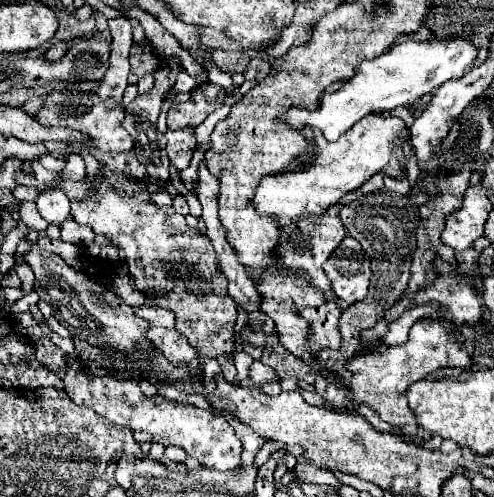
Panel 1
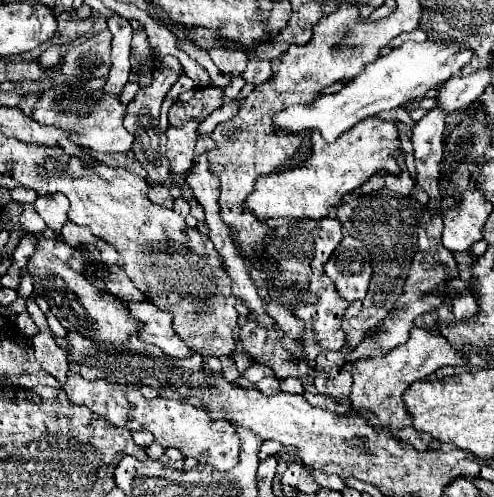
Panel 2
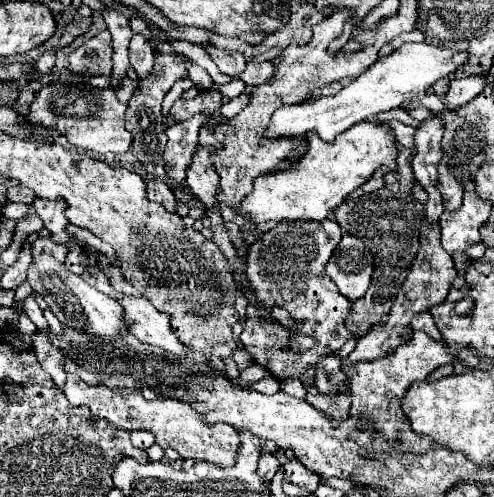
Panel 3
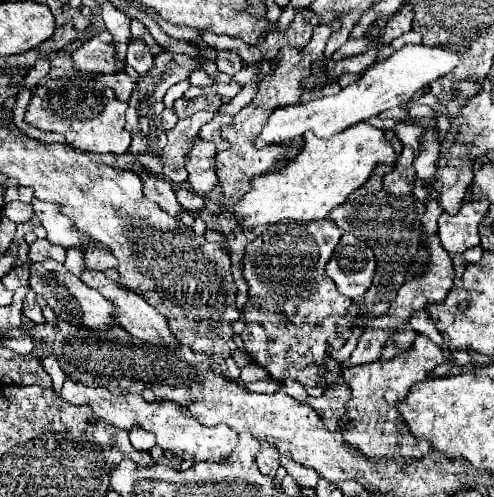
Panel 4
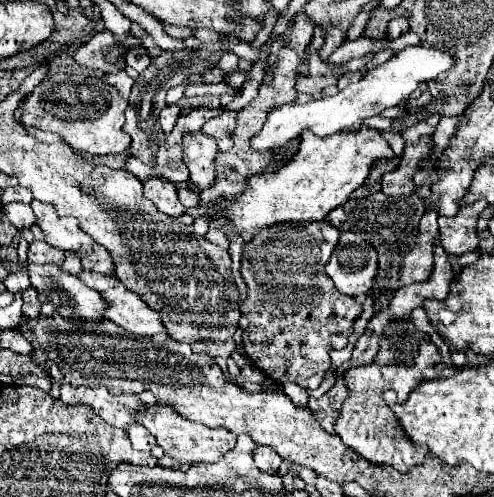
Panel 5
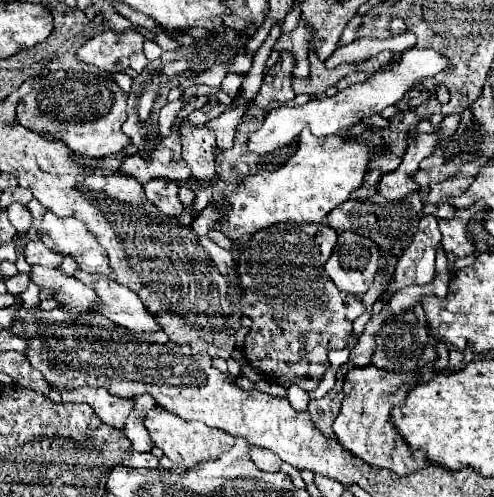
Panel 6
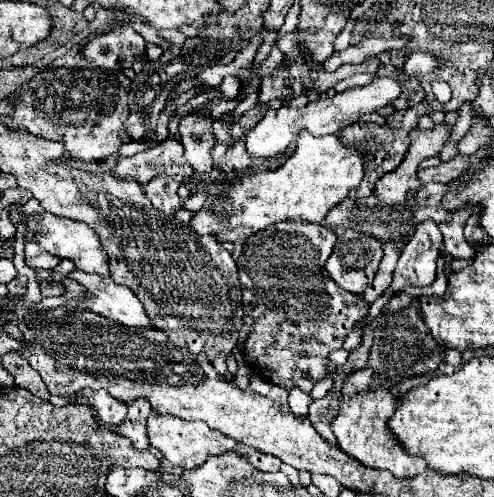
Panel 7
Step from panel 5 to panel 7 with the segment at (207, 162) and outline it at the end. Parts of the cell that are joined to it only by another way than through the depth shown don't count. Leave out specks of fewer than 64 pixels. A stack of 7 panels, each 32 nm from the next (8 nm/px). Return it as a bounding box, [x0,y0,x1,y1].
[180,114,216,174]

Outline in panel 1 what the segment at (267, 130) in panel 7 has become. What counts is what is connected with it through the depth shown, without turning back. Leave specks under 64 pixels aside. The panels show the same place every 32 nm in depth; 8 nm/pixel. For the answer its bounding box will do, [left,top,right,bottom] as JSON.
[280,36,476,142]

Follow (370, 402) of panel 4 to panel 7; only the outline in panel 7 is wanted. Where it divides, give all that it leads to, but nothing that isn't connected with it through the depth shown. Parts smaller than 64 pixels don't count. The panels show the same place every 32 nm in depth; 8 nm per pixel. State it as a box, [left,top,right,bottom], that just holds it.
[332,368,426,478]

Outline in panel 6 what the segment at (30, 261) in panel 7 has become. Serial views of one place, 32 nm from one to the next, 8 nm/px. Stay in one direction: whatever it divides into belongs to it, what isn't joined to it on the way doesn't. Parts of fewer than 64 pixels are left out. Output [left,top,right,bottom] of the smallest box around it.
[25,241,64,268]

